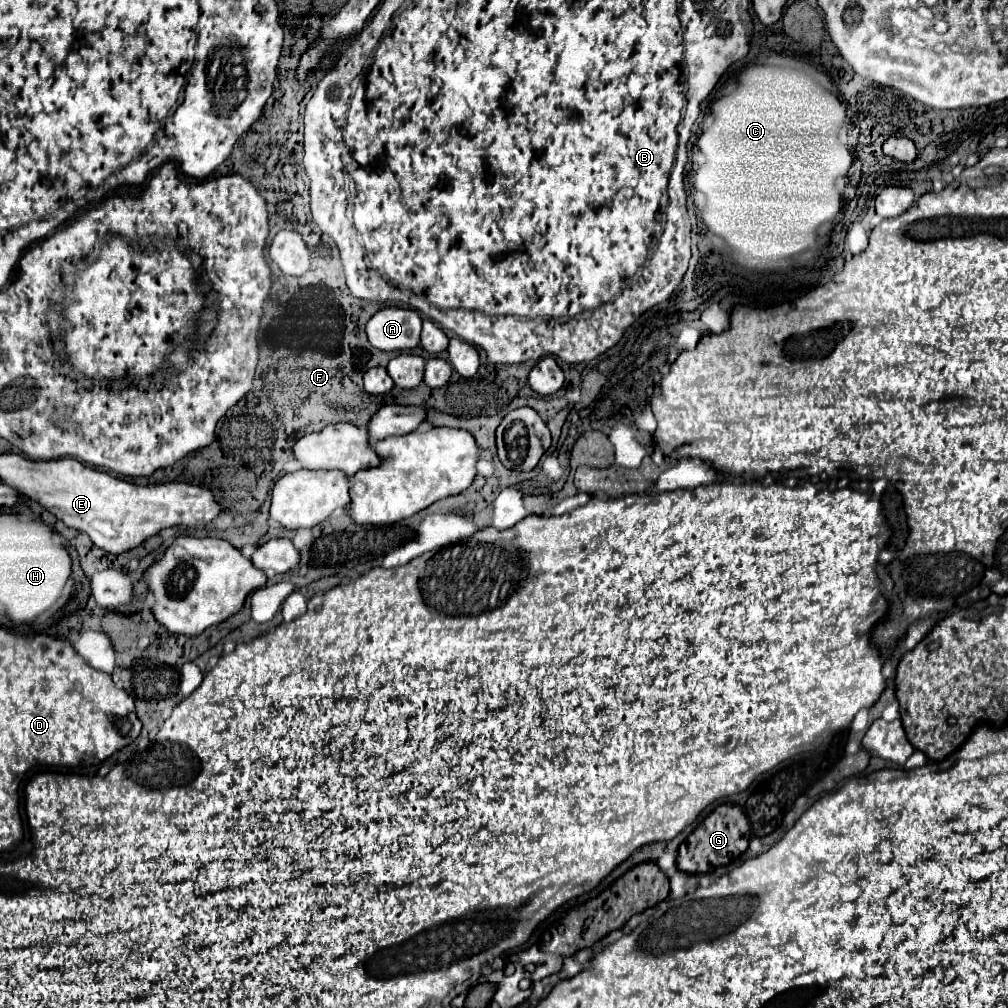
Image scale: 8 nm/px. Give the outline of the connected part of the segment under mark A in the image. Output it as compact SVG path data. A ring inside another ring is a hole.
M386 307L366 323L366 333L368 341L380 351L404 351L420 343L420 325L418 311Z

